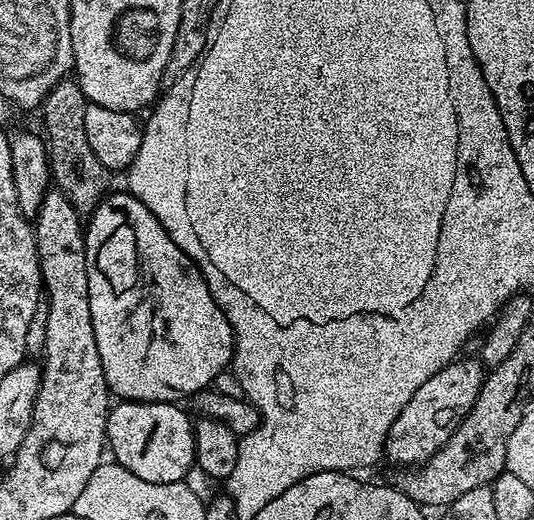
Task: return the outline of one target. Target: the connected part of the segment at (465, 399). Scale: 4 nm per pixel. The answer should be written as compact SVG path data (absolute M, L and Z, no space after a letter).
M456 358L433 373L433 377L429 377L429 381L425 381L425 385L421 385L413 397L409 397L409 405L401 409L397 421L391 426L391 432L387 434L386 462L399 462L399 465L424 463L444 447L459 428L459 422L471 412L479 400L479 390L483 388L485 368L478 358L463 358Z

